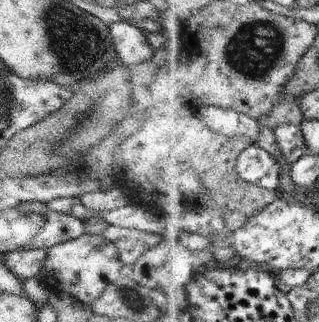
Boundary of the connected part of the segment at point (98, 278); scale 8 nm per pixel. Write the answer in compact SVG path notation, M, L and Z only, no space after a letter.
M83 233L78 238L55 244L46 252L48 256L34 278L42 282L50 292L66 292L82 306L90 306L102 296L108 284L122 277L120 269L124 264L119 257L119 248L110 240L106 240L103 234Z

